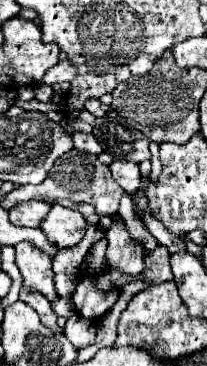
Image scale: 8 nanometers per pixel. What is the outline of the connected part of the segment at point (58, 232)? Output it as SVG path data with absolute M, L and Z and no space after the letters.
M54 204L48 216L42 220L40 228L46 232L48 240L60 248L70 248L84 238L86 220L80 212Z

